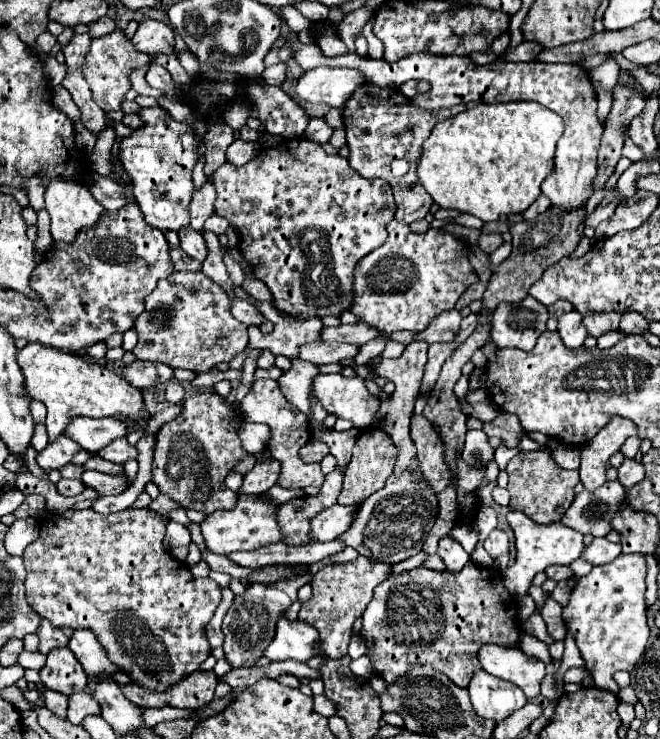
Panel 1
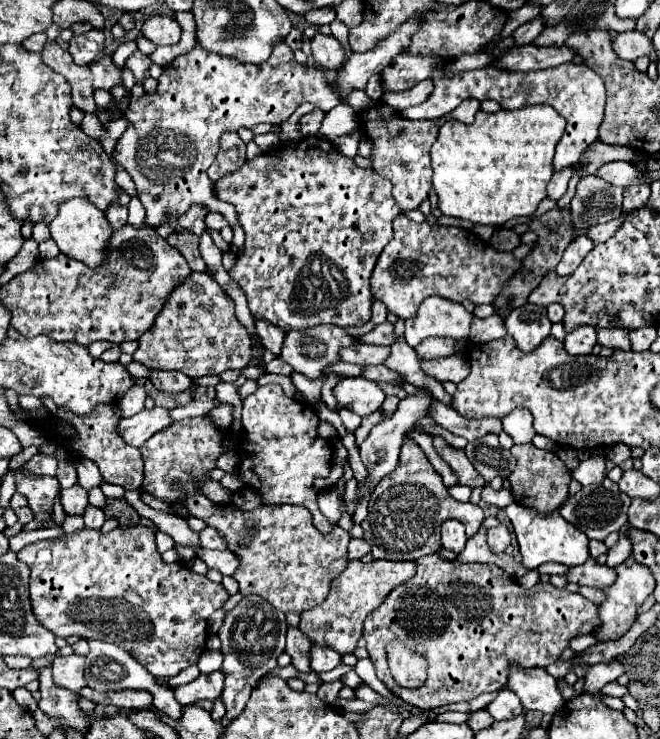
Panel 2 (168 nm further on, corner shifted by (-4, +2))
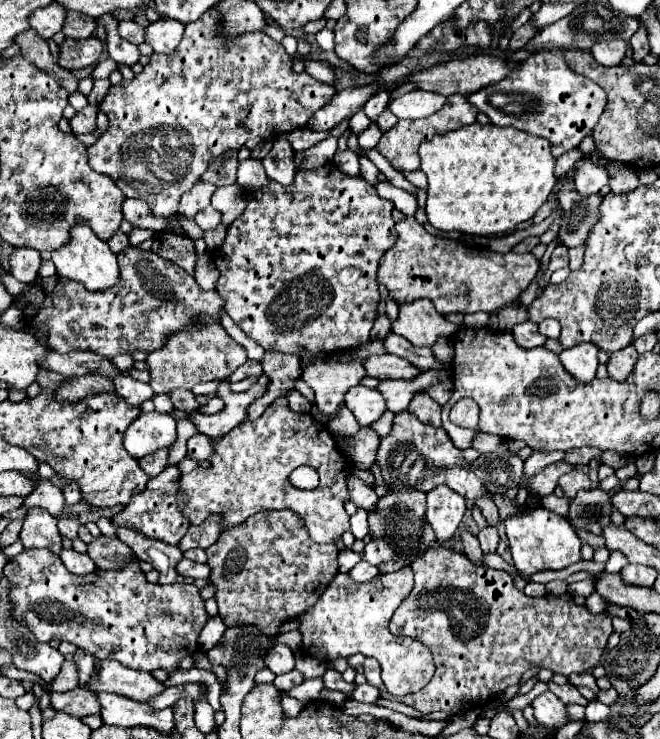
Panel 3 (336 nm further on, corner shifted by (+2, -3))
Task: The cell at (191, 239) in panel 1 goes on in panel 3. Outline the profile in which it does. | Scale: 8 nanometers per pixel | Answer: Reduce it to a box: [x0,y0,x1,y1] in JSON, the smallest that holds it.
[178,180,216,218]

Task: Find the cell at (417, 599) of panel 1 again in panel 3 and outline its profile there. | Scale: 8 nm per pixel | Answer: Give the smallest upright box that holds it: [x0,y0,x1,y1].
[364,546,612,714]

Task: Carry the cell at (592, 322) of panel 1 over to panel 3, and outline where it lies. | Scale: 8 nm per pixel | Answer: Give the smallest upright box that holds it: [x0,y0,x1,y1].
[608,344,638,382]

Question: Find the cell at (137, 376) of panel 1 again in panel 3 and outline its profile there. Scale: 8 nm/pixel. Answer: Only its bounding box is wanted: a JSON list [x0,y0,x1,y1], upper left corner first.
[170,388,202,414]

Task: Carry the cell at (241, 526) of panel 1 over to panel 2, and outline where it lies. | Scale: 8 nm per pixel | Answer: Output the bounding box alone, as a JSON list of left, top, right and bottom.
[200,527,226,549]

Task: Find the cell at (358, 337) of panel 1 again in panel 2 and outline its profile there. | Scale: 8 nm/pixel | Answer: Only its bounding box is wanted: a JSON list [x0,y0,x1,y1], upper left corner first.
[358,321,396,345]

